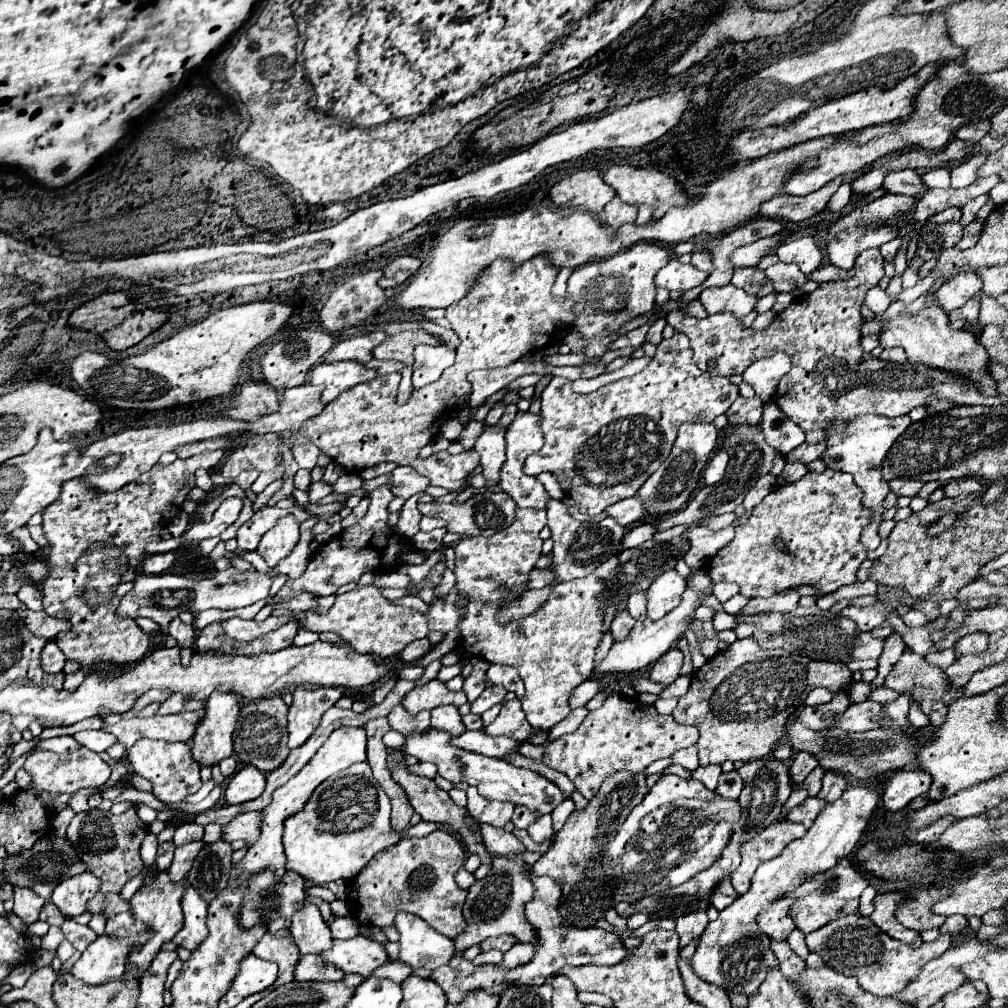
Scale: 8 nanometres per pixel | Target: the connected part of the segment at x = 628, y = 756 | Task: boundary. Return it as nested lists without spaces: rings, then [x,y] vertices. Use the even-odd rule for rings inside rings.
[[[612,693],[600,709],[586,715],[574,733],[566,733],[552,741],[542,761],[564,773],[586,799],[592,799],[606,777],[618,771],[642,773],[652,761],[670,757],[674,751],[686,749],[696,741],[698,729],[692,725],[680,725],[672,715],[660,715],[654,705],[644,705],[632,697]]]

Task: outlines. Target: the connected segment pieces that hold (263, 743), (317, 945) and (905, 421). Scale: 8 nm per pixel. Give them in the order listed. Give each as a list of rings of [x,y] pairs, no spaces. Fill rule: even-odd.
[[[280,695],[266,697],[266,701],[250,701],[240,709],[238,725],[234,731],[234,753],[240,757],[242,763],[250,763],[264,773],[270,773],[272,769],[282,765],[282,761],[290,753],[290,749],[286,747],[286,713],[288,705],[282,701]]]
[[[306,903],[298,909],[290,923],[290,933],[300,953],[322,953],[332,945],[332,935],[324,923],[320,909],[314,903]]]
[[[862,415],[856,417],[852,421],[836,421],[830,425],[830,433],[828,433],[828,447],[824,451],[824,461],[830,469],[834,471],[844,471],[844,473],[852,473],[856,485],[864,491],[864,499],[862,505],[866,509],[872,511],[870,523],[866,525],[866,529],[862,531],[862,547],[866,549],[866,553],[872,553],[878,545],[880,545],[880,535],[878,535],[878,527],[884,521],[884,499],[890,493],[888,481],[882,481],[882,469],[878,469],[882,465],[882,459],[886,457],[890,445],[898,439],[900,433],[904,433],[904,429],[910,425],[910,417],[902,415],[902,417],[874,417],[874,415]]]

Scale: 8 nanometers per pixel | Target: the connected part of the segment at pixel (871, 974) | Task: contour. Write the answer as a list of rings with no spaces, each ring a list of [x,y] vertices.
[[[854,913],[834,919],[828,925],[806,935],[808,949],[812,953],[818,953],[824,959],[826,967],[842,975],[856,977],[862,989],[878,997],[902,991],[930,959],[940,957],[946,951],[946,947],[950,947],[950,941],[952,935],[944,933],[932,943],[922,943],[918,949],[910,949],[902,941],[890,939],[886,933],[882,933],[868,917],[854,915]]]

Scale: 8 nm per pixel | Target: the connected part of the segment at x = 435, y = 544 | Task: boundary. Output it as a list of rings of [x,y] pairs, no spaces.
[[[434,529],[434,531],[430,531],[430,533],[420,531],[420,533],[416,533],[416,535],[410,539],[410,543],[412,543],[412,547],[416,545],[420,551],[426,551],[426,553],[428,553],[428,551],[434,551],[434,549],[440,547],[444,533],[446,533],[446,529]]]

